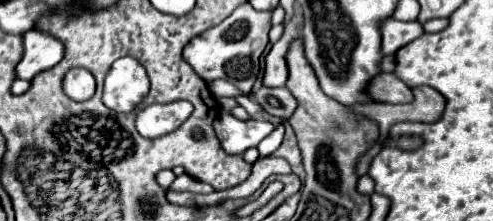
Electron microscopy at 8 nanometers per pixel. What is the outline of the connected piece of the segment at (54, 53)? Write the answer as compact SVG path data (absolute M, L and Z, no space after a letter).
M29 30L23 35L25 53L21 63L17 65L19 79L33 79L41 71L51 69L63 59L63 43L47 31Z

